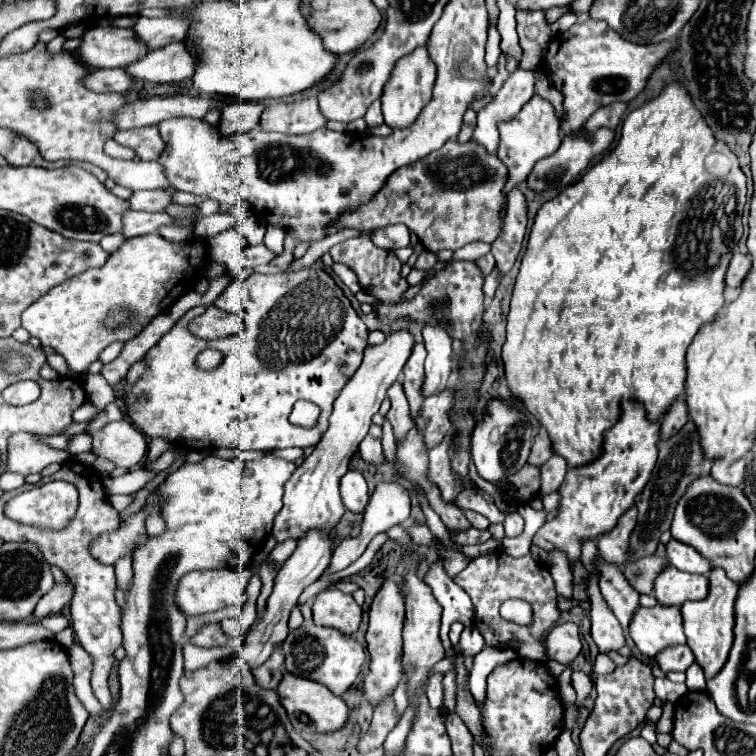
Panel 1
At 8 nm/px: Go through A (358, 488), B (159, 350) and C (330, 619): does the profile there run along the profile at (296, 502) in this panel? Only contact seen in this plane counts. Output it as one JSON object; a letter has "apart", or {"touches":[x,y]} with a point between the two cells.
{"A":{"touches":[339,490]},"B":{"touches":[338,395]},"C":"apart"}

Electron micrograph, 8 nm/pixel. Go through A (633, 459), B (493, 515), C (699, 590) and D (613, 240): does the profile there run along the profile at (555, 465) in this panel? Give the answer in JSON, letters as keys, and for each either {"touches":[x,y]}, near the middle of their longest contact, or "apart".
{"A":{"touches":[563,479]},"B":"apart","C":"apart","D":{"touches":[562,458]}}

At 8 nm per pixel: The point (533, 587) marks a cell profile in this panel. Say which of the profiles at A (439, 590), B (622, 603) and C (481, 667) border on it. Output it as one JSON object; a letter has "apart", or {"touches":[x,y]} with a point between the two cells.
{"A":{"touches":[469,597]},"B":"apart","C":{"touches":[496,646]}}

